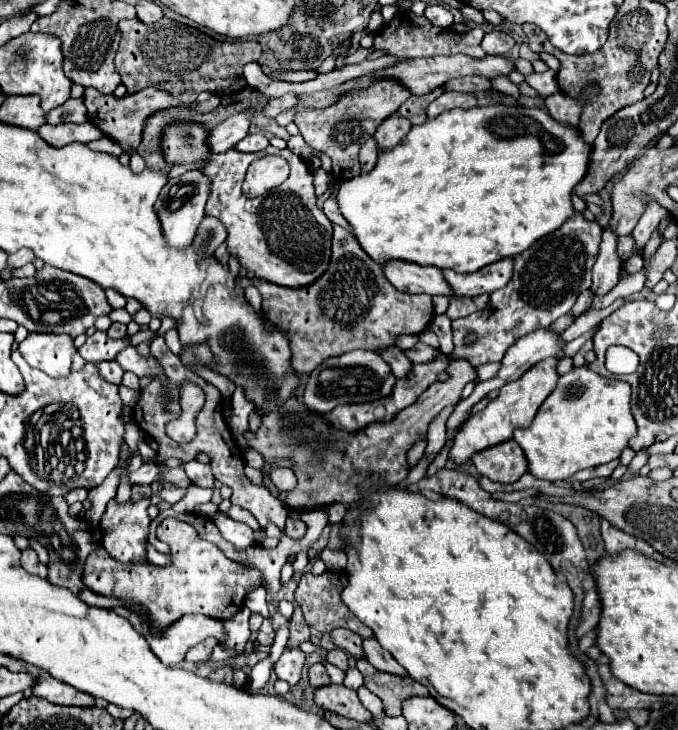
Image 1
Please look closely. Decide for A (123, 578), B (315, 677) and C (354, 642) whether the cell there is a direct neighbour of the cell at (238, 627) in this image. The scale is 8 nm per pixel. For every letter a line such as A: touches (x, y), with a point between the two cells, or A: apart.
A: touches (233, 615)
B: apart
C: apart

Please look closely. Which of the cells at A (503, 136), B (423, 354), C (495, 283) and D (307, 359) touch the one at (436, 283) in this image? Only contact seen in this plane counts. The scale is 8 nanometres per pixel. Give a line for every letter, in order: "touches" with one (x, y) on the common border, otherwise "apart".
A: touches (413, 262)
B: apart
C: touches (447, 281)
D: touches (401, 290)

